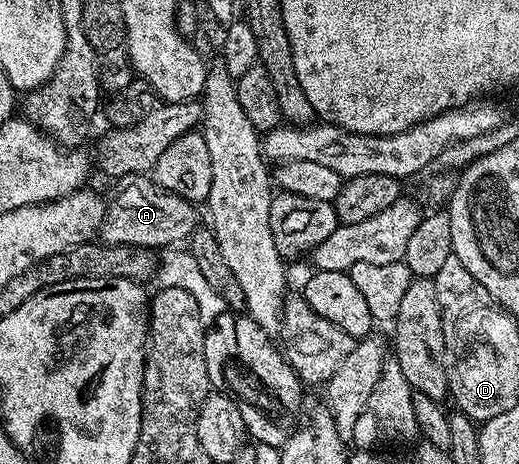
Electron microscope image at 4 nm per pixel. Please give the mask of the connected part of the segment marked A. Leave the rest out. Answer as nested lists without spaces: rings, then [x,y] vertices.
[[[128,174],[116,179],[117,195],[108,199],[103,223],[104,241],[114,246],[148,246],[169,248],[180,238],[188,239],[198,228],[198,207],[178,194],[167,194],[154,184],[152,177]]]

